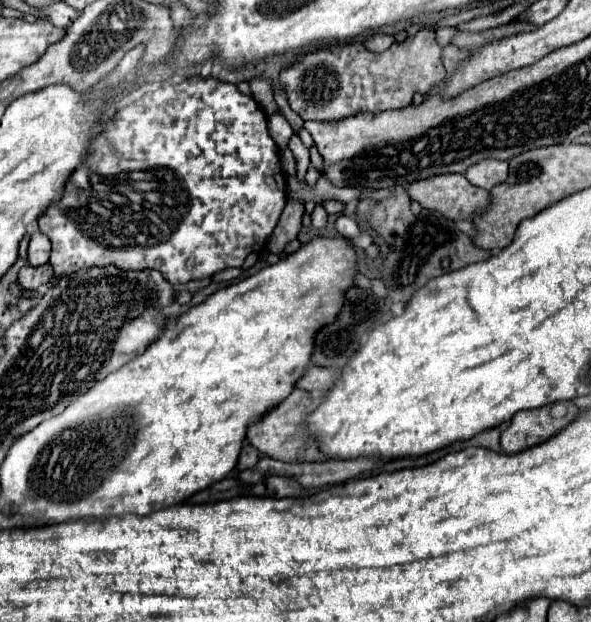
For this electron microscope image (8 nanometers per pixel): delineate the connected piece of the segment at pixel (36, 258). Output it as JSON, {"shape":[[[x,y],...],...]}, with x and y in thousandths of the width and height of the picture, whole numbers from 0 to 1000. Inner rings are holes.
{"shape":[[[63,373],[59,379],[52,379],[49,424],[52,428],[73,428],[83,421],[83,408],[86,408],[86,386],[73,373]]]}

